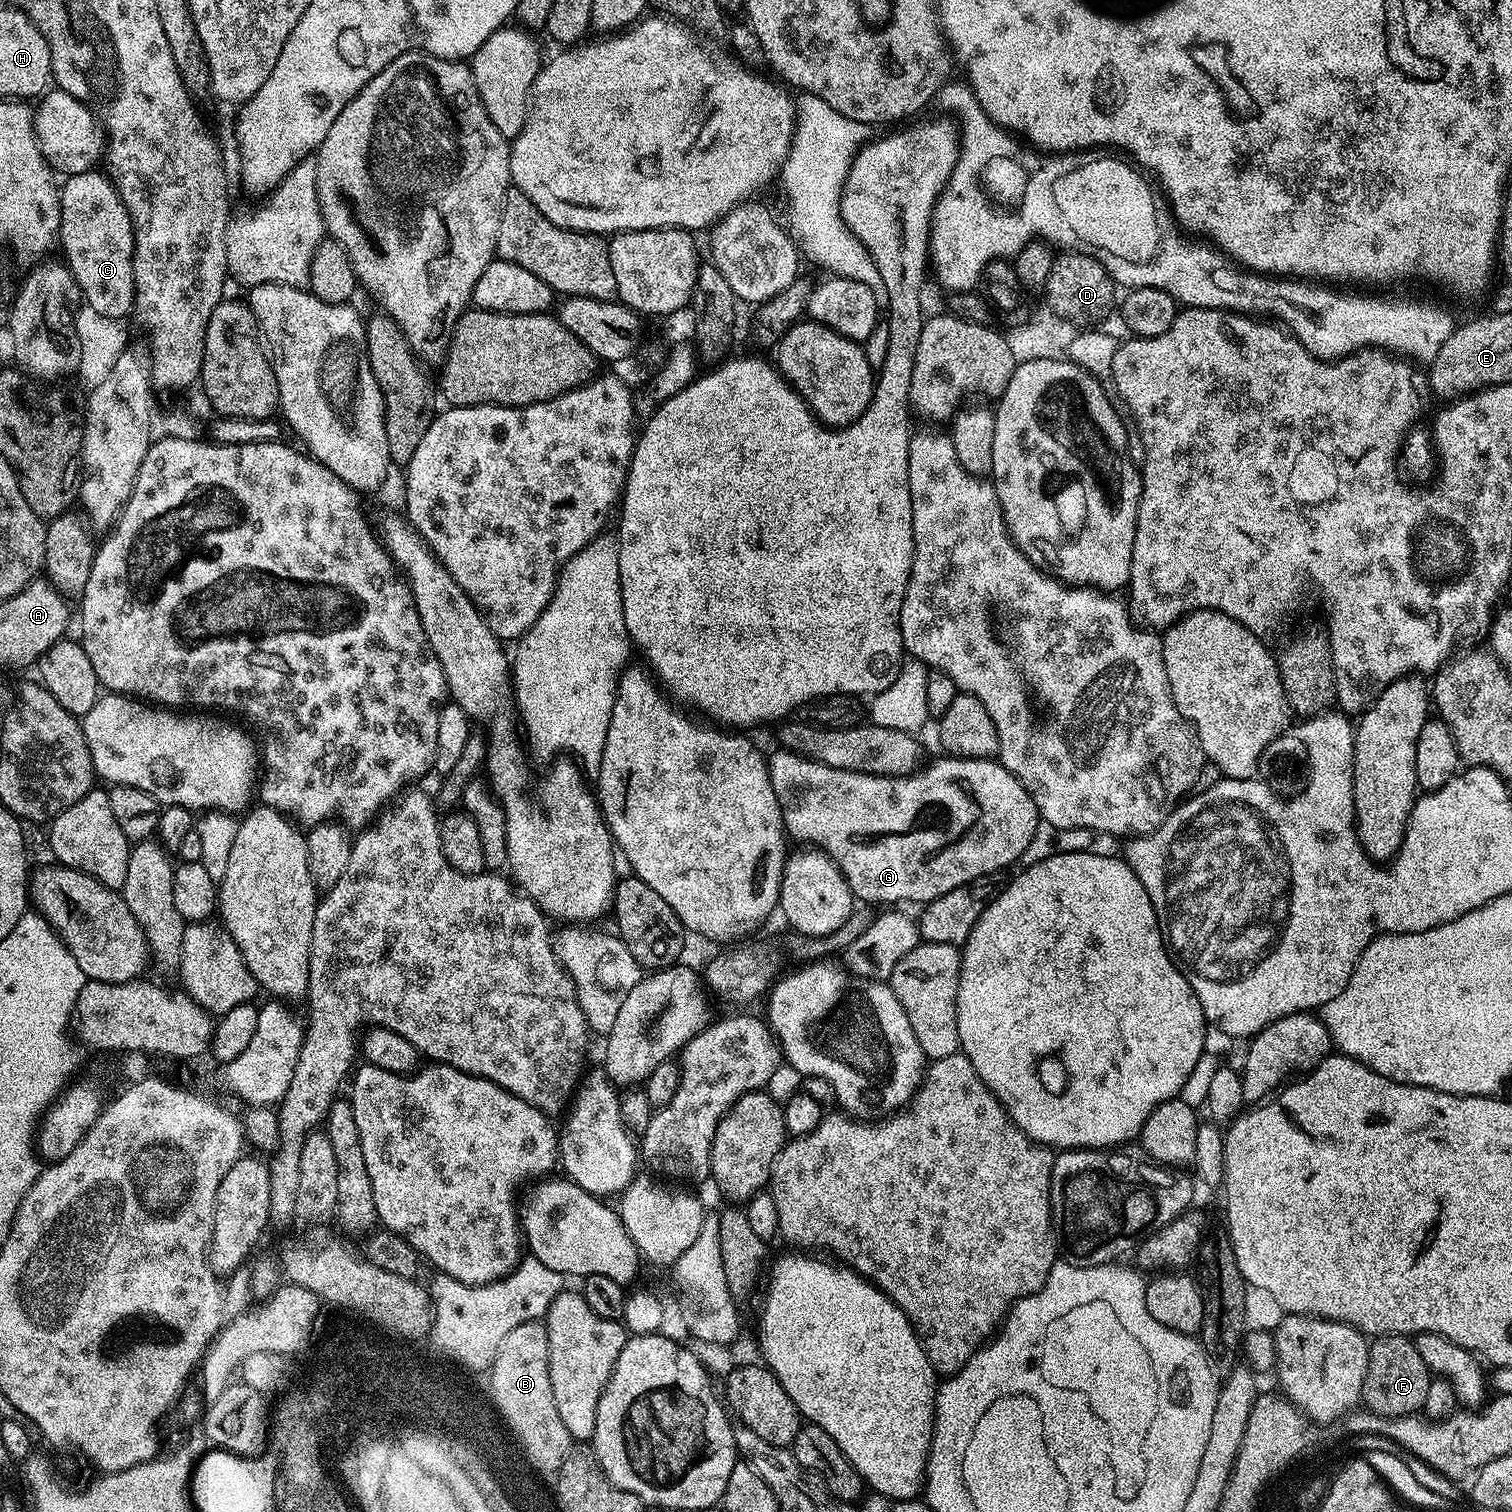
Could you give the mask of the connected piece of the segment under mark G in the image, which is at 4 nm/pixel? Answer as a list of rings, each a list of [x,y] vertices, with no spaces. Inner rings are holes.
[[[783,750],[769,755],[767,762],[770,782],[784,819],[785,833],[800,832],[805,845],[825,852],[847,877],[857,901],[884,904],[880,906],[923,906],[950,890],[988,878],[991,872],[999,868],[1008,868],[1012,863],[1015,865],[1030,838],[1034,838],[1034,830],[1042,822],[1032,795],[1024,789],[1017,776],[1004,769],[1003,764],[995,759],[943,759],[934,761],[929,768],[921,767],[911,774],[894,776],[871,776],[838,770]],[[957,778],[964,779],[964,792],[956,788],[954,781]],[[976,784],[984,788],[980,796],[976,796]],[[947,848],[952,852],[961,848],[972,856],[964,856],[961,860],[956,856],[936,856]]]

